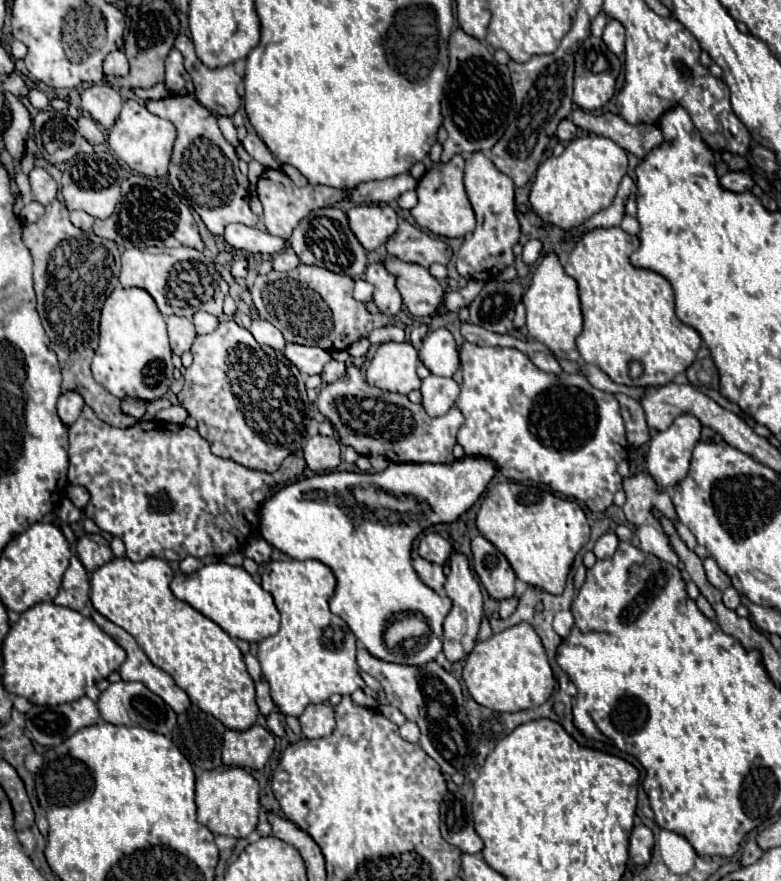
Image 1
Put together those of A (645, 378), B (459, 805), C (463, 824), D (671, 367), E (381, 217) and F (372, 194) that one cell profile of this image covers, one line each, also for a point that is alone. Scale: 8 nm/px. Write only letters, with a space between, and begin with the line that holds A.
A D
B C
E
F

